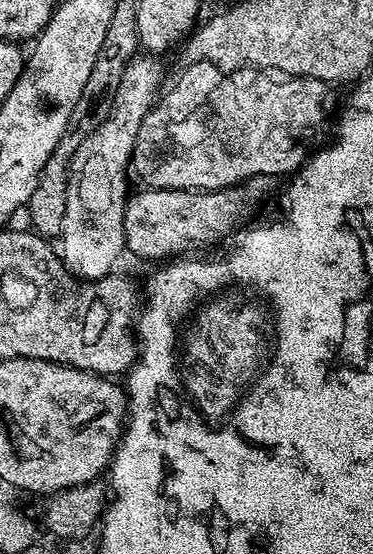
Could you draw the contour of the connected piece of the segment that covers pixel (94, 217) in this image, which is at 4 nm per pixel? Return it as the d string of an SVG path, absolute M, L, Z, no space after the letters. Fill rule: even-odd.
M135 57L128 64L124 71L123 81L119 87L119 91L115 95L114 108L107 117L106 120L95 131L90 132L83 141L80 143L80 147L76 149L75 156L71 163L71 176L68 179L68 200L65 201L65 215L63 221L63 230L61 234L61 241L63 241L63 247L61 246L61 258L63 264L66 265L68 271L72 275L78 277L83 281L90 281L92 279L99 279L102 275L108 274L112 270L111 267L119 259L119 254L124 254L125 251L125 225L123 224L123 218L125 217L125 209L127 208L127 200L129 198L129 190L127 191L127 175L129 179L129 168L131 166L131 147L137 141L137 129L141 129L141 121L147 116L147 112L152 108L156 102L157 94L155 90L159 87L159 82L163 79L163 67L158 63L158 58L149 57L153 59L141 59L142 57Z

